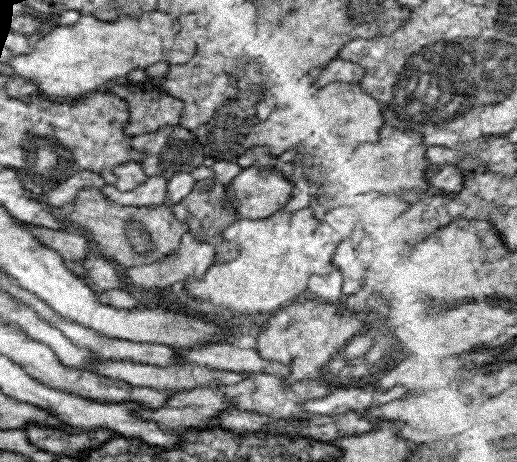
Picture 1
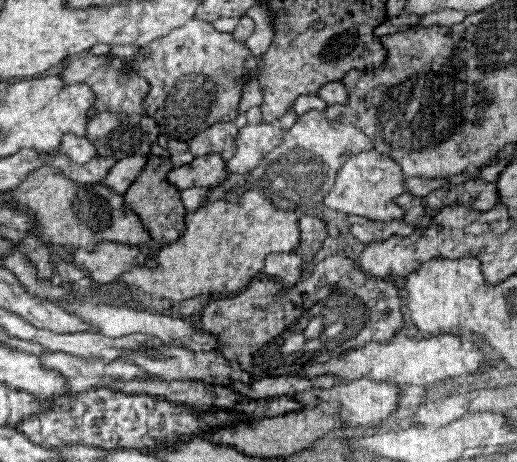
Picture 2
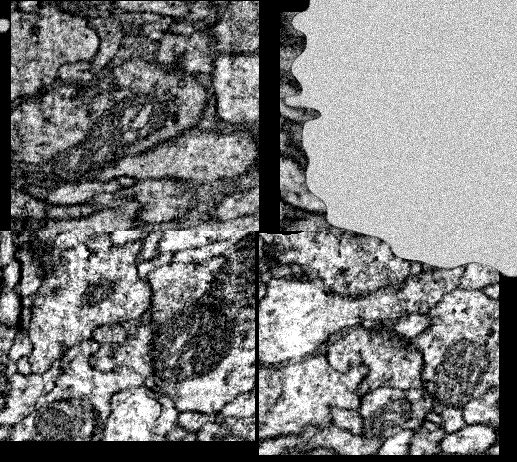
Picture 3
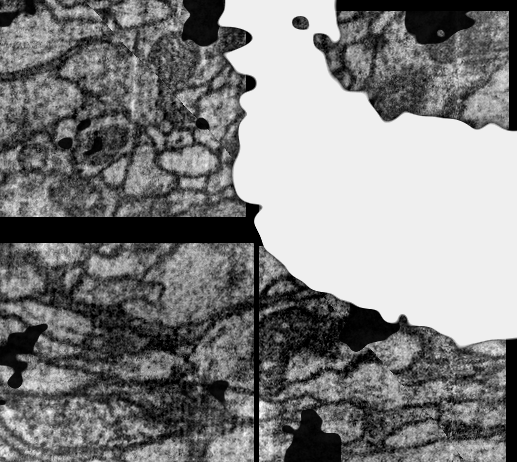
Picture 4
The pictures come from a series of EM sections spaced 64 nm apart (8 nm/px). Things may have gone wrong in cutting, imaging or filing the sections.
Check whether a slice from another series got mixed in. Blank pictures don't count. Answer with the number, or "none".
none

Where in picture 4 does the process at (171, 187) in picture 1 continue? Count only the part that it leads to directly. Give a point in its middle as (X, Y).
(115, 176)

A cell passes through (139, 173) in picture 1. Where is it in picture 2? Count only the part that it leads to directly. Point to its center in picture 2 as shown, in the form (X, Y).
(80, 150)

